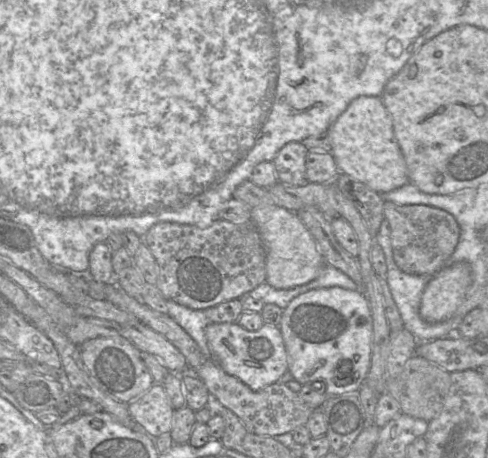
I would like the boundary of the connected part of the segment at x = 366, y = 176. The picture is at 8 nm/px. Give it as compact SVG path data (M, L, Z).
M360 95L328 128L339 172L351 176L378 193L390 192L410 182L403 153L396 140L392 119L380 96Z

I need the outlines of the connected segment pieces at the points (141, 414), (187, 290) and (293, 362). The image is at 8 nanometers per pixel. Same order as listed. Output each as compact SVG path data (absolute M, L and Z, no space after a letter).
M162 384L153 386L128 404L135 427L140 427L152 438L170 433L174 408Z
M217 219L207 228L160 222L153 225L142 238L159 267L156 287L166 300L172 300L188 308L205 310L228 300L240 299L266 281L266 250L251 220L235 224Z
M317 288L292 299L279 324L288 357L288 371L302 386L324 381L327 396L359 391L366 380L372 356L373 322L362 290Z

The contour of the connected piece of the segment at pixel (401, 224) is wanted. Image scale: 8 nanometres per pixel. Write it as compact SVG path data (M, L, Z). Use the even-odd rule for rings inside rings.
M385 201L383 214L389 224L393 259L400 270L433 276L445 266L460 236L459 225L450 213L427 205L398 205Z

